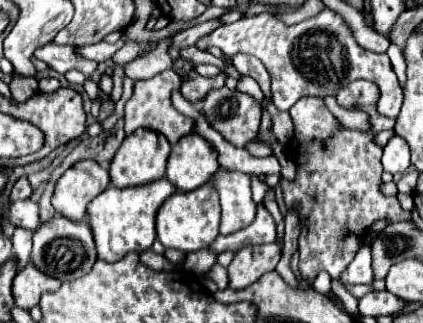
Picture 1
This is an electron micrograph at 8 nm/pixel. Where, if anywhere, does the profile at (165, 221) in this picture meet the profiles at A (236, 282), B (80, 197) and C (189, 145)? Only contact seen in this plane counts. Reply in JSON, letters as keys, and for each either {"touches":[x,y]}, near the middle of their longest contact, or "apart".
{"A":"apart","B":"apart","C":{"touches":[194,189]}}

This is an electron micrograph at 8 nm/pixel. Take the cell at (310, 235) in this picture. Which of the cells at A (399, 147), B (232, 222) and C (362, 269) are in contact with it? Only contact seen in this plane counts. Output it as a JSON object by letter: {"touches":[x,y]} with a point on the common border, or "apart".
{"A":{"touches":[381,161]},"B":"apart","C":{"touches":[350,260]}}

